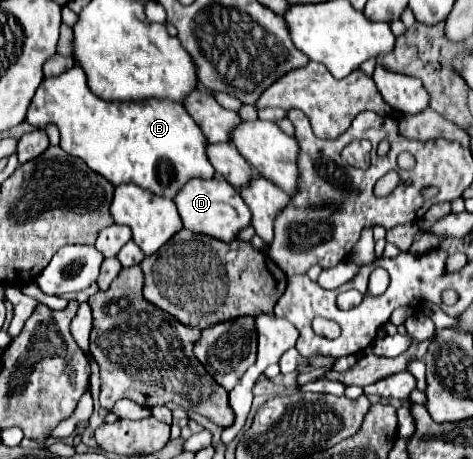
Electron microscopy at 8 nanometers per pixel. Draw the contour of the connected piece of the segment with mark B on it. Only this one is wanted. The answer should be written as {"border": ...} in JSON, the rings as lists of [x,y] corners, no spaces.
{"border":[[[76,65],[40,83],[24,121],[42,131],[46,123],[54,123],[60,131],[60,147],[68,155],[80,157],[112,185],[132,181],[142,189],[172,199],[188,179],[214,177],[206,157],[206,137],[182,105],[176,105],[176,101],[146,101],[144,105],[132,105],[132,101],[106,103],[88,89],[86,75]]]}

